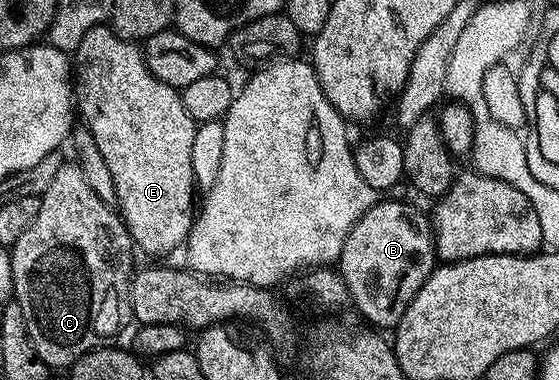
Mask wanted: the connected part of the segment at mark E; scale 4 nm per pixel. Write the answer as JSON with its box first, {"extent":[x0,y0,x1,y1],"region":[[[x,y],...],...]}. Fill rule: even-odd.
{"extent":[75,24,198,254],"region":[[[102,24],[91,28],[91,32],[87,32],[87,36],[83,36],[79,48],[75,51],[75,110],[80,121],[91,132],[91,136],[95,136],[95,145],[99,148],[103,161],[107,163],[107,168],[111,168],[111,180],[115,180],[119,214],[124,219],[124,224],[129,230],[134,247],[138,251],[146,250],[149,254],[165,254],[168,250],[175,249],[177,245],[180,247],[186,241],[195,217],[195,202],[193,206],[195,183],[193,181],[193,169],[191,168],[191,144],[195,144],[195,132],[198,123],[193,121],[193,117],[189,115],[187,108],[183,108],[183,100],[178,87],[163,84],[163,80],[159,80],[150,72],[145,63],[142,47],[138,43],[129,42],[127,39],[118,36],[113,31],[112,25]]]}

